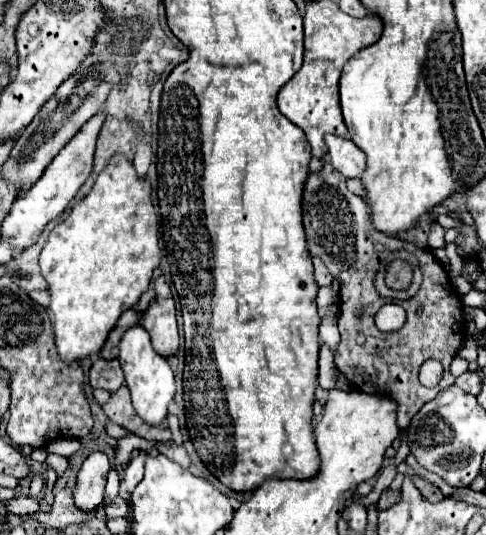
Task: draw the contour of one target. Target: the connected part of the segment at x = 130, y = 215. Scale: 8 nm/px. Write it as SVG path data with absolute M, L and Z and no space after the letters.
M115 156L109 166L105 166L105 170L97 176L91 192L79 202L79 208L73 208L71 214L49 234L39 256L39 266L43 278L49 284L51 302L47 312L51 316L55 332L55 346L63 362L83 360L101 352L121 312L133 308L139 302L141 294L147 292L153 270L161 260L161 252L157 246L159 222L149 194L149 182L135 176L133 164L127 162L125 156Z

